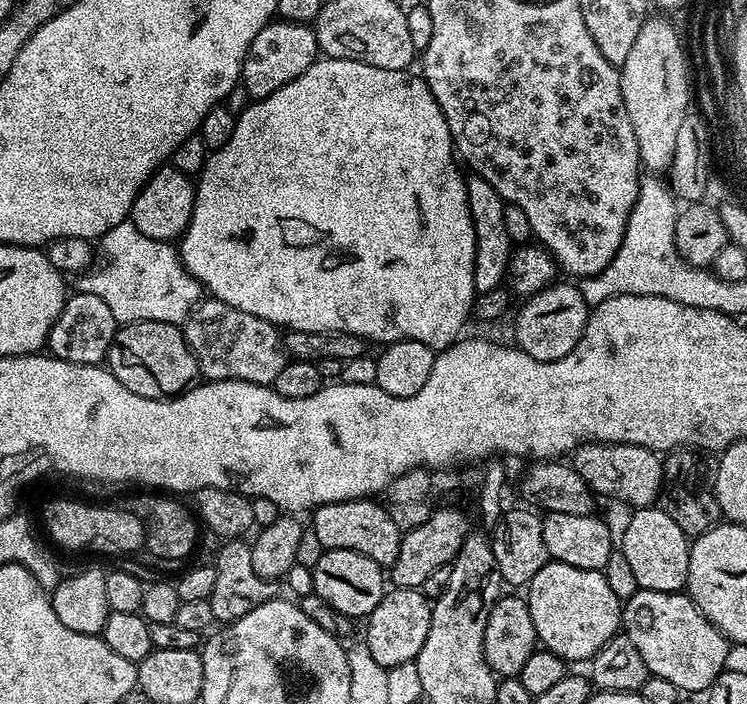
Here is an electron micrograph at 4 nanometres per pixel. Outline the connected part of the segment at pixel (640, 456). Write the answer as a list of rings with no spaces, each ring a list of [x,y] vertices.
[[[581,444],[571,453],[570,465],[597,497],[609,496],[620,504],[629,504],[629,509],[651,508],[661,499],[666,483],[666,464],[651,448],[637,444]]]

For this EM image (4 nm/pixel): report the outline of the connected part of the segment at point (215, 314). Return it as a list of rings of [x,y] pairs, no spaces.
[[[206,298],[197,304],[195,311],[185,320],[182,329],[190,349],[198,360],[200,374],[207,381],[240,380],[270,386],[275,383],[278,374],[281,373],[288,361],[279,329],[274,324],[215,298]]]

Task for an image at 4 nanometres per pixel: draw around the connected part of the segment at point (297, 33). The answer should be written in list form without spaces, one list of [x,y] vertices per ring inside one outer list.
[[[283,20],[271,21],[258,32],[247,52],[241,68],[242,88],[245,88],[251,101],[269,97],[275,90],[300,77],[316,62],[319,52],[316,33],[309,25]]]

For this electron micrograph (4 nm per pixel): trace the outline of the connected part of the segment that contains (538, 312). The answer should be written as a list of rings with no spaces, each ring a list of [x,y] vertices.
[[[553,282],[540,292],[527,297],[516,316],[516,340],[523,352],[530,354],[530,358],[542,362],[554,362],[558,358],[566,358],[574,346],[582,338],[586,330],[586,322],[590,305],[585,302],[575,283],[560,284]]]

